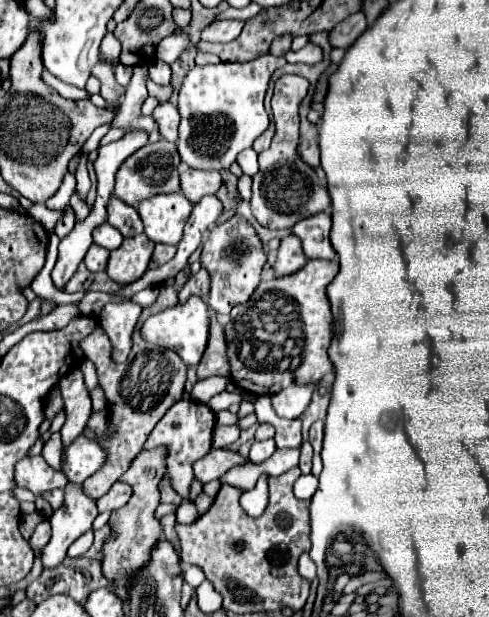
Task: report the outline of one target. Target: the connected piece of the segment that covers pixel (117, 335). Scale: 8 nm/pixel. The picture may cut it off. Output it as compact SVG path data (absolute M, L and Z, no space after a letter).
M133 301L107 303L99 315L99 325L113 343L113 361L123 363L131 349L131 333L141 315L141 307Z

